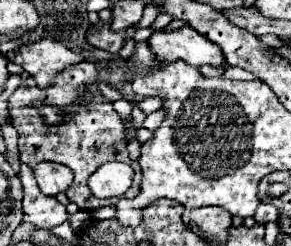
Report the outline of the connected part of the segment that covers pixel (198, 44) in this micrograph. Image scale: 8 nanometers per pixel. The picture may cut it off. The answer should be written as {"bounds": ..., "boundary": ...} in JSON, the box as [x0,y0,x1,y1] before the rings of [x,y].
{"bounds":[148,25,224,67],"boundary":[[[188,25],[176,31],[154,31],[148,39],[148,45],[154,57],[162,63],[168,63],[170,59],[182,59],[196,67],[220,67],[224,63],[224,55],[216,43],[208,43],[208,39],[204,39],[198,31],[192,31]]]}

